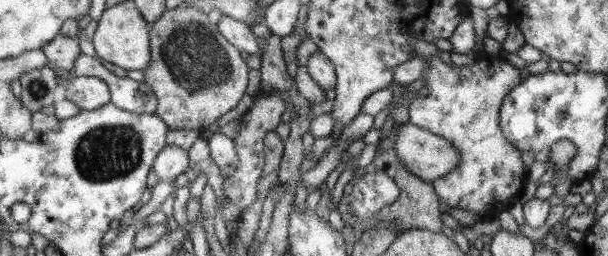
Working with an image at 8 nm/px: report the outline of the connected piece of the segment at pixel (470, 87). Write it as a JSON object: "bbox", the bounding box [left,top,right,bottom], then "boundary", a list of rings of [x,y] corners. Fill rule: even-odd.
{"bbox":[409,54,527,215],"boundary":[[[481,54],[475,65],[447,66],[438,56],[424,58],[429,64],[428,70],[423,74],[422,81],[429,89],[427,97],[419,96],[409,101],[409,123],[417,127],[426,128],[435,132],[435,135],[443,136],[450,141],[460,155],[460,164],[445,177],[435,179],[431,184],[441,201],[441,210],[446,211],[445,206],[458,207],[467,211],[479,211],[484,215],[486,209],[493,207],[495,213],[509,208],[513,197],[519,197],[519,193],[527,182],[527,168],[523,164],[522,152],[517,149],[503,134],[499,121],[499,112],[503,99],[522,81],[520,69],[507,62],[501,54],[491,56]]]}

